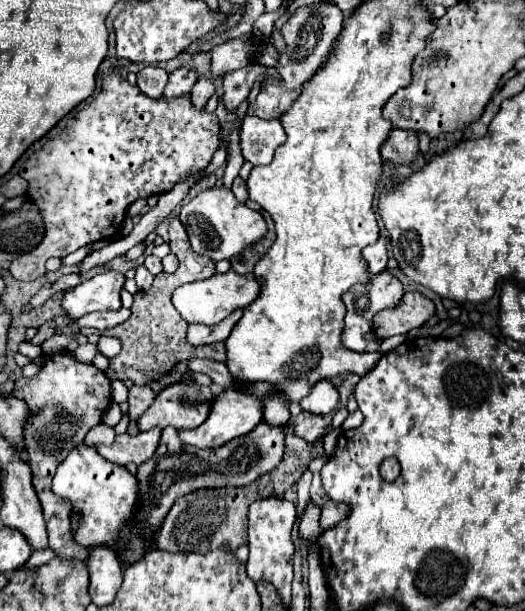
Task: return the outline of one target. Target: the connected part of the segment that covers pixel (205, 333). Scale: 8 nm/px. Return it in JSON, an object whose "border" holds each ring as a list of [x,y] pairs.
{"border":[[[233,310],[223,322],[215,324],[215,326],[203,326],[203,324],[189,324],[189,332],[187,332],[187,340],[193,346],[201,346],[201,344],[213,344],[213,342],[221,342],[225,338],[229,338],[233,326],[239,322],[243,310]]]}

